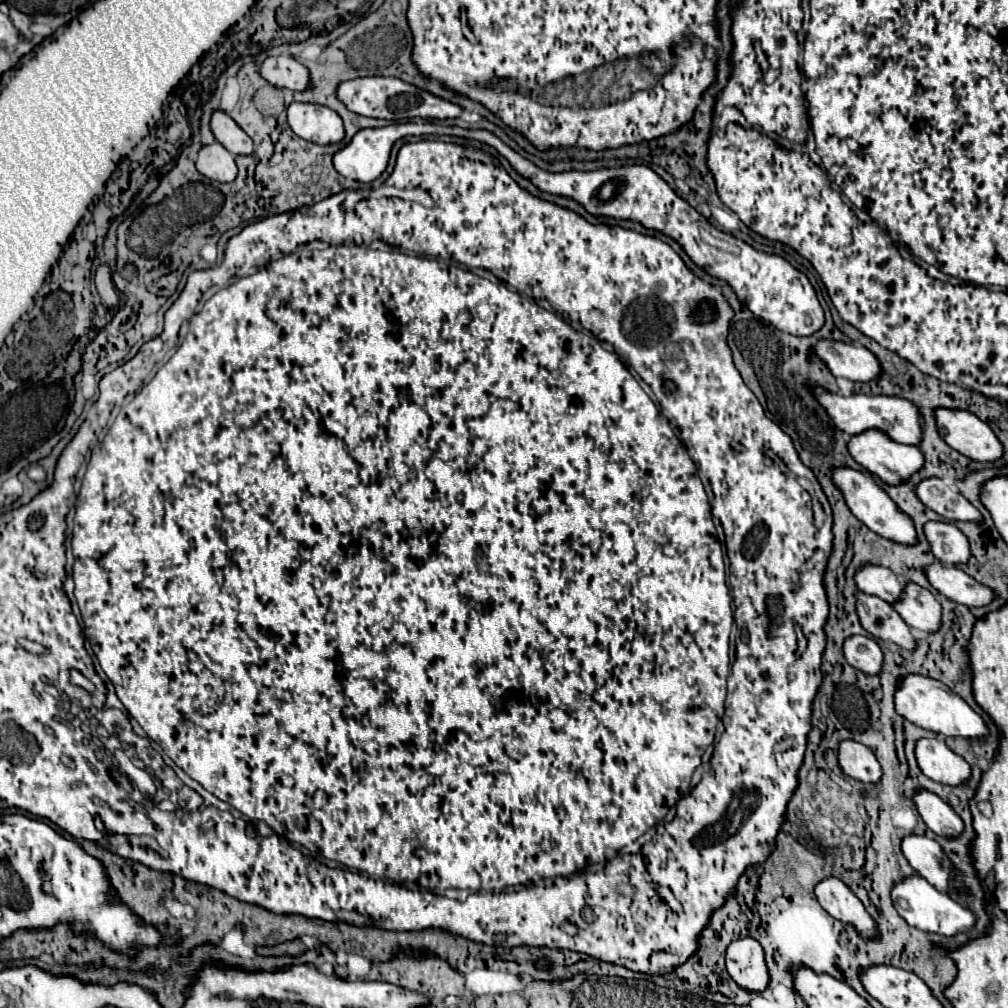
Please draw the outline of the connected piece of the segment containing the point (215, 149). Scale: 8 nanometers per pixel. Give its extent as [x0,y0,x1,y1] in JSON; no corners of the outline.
[197,143,237,183]

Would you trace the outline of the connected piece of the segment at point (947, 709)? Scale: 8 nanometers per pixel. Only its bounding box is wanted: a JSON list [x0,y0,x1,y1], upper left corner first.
[895,675,989,739]

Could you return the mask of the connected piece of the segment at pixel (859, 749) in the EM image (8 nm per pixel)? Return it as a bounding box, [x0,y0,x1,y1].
[839,741,883,783]

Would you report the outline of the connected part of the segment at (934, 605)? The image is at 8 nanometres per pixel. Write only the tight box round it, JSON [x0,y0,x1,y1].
[893,583,941,633]

